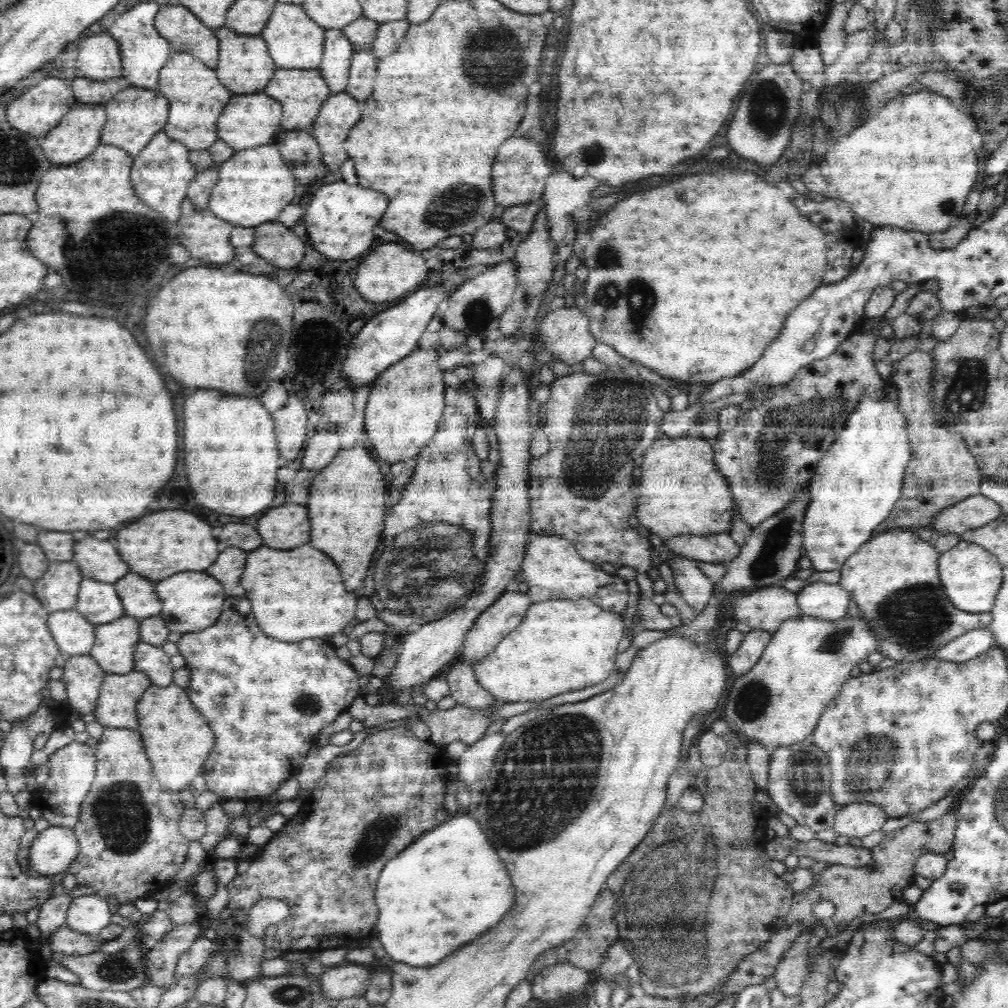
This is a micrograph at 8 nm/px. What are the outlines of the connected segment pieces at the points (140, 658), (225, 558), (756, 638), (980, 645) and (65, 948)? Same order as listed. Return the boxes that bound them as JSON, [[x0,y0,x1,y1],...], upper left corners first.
[[133,642,176,687],[208,548,246,596],[726,630,772,678],[934,627,996,662],[49,926,96,956]]

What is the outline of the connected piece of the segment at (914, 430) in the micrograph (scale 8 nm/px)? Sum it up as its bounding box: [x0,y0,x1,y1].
[873,349,983,536]

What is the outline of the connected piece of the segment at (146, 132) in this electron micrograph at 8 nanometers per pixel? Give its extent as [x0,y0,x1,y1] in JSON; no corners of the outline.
[100,86,169,157]

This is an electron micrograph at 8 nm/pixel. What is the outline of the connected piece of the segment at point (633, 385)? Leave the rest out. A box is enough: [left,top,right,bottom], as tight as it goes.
[528,369,665,574]

